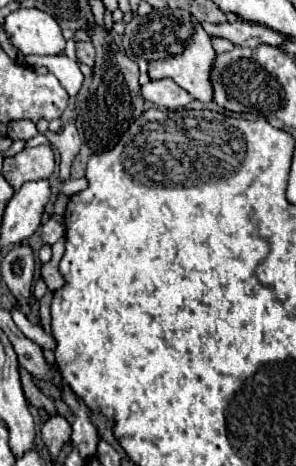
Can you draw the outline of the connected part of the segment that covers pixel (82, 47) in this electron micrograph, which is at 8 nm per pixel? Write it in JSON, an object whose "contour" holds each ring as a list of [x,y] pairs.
{"contour":[[[78,42],[76,44],[76,52],[78,52],[78,60],[86,66],[94,66],[94,56],[96,56],[96,50],[90,42]]]}

